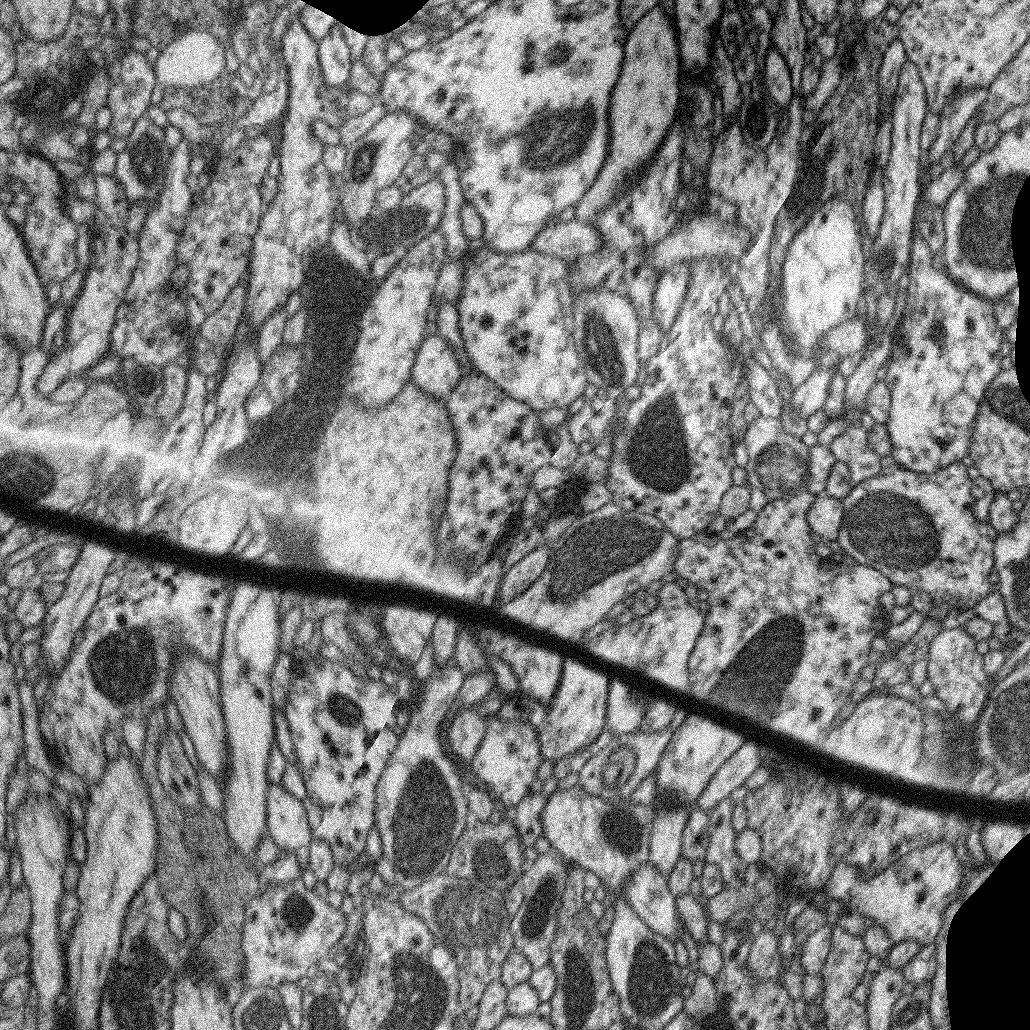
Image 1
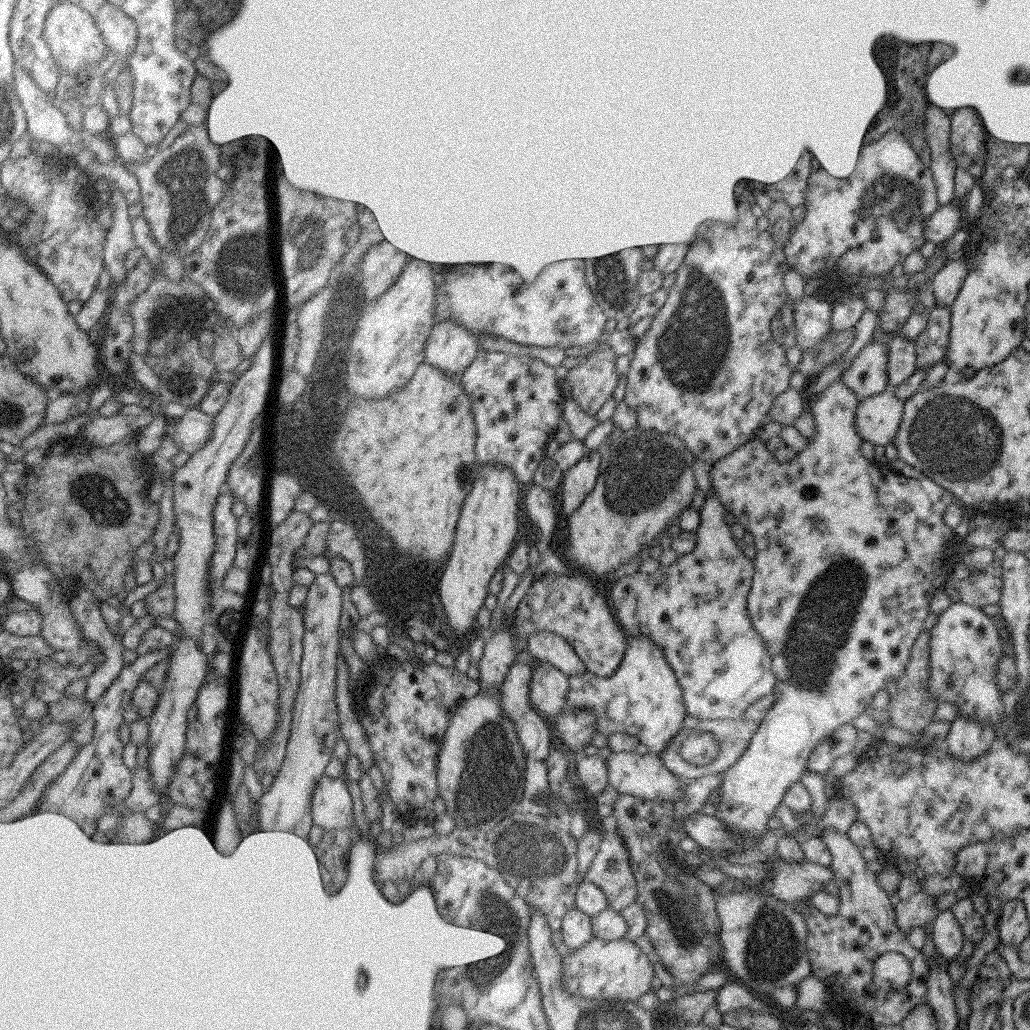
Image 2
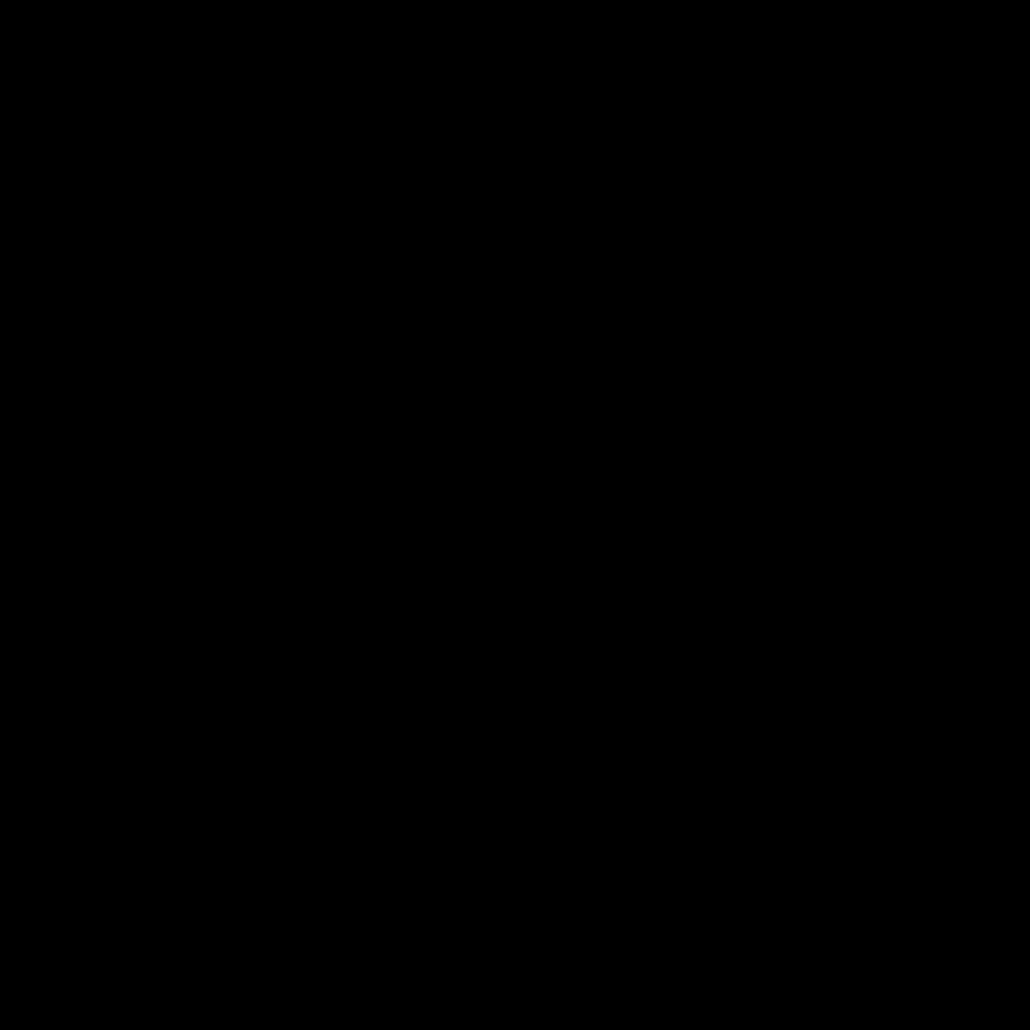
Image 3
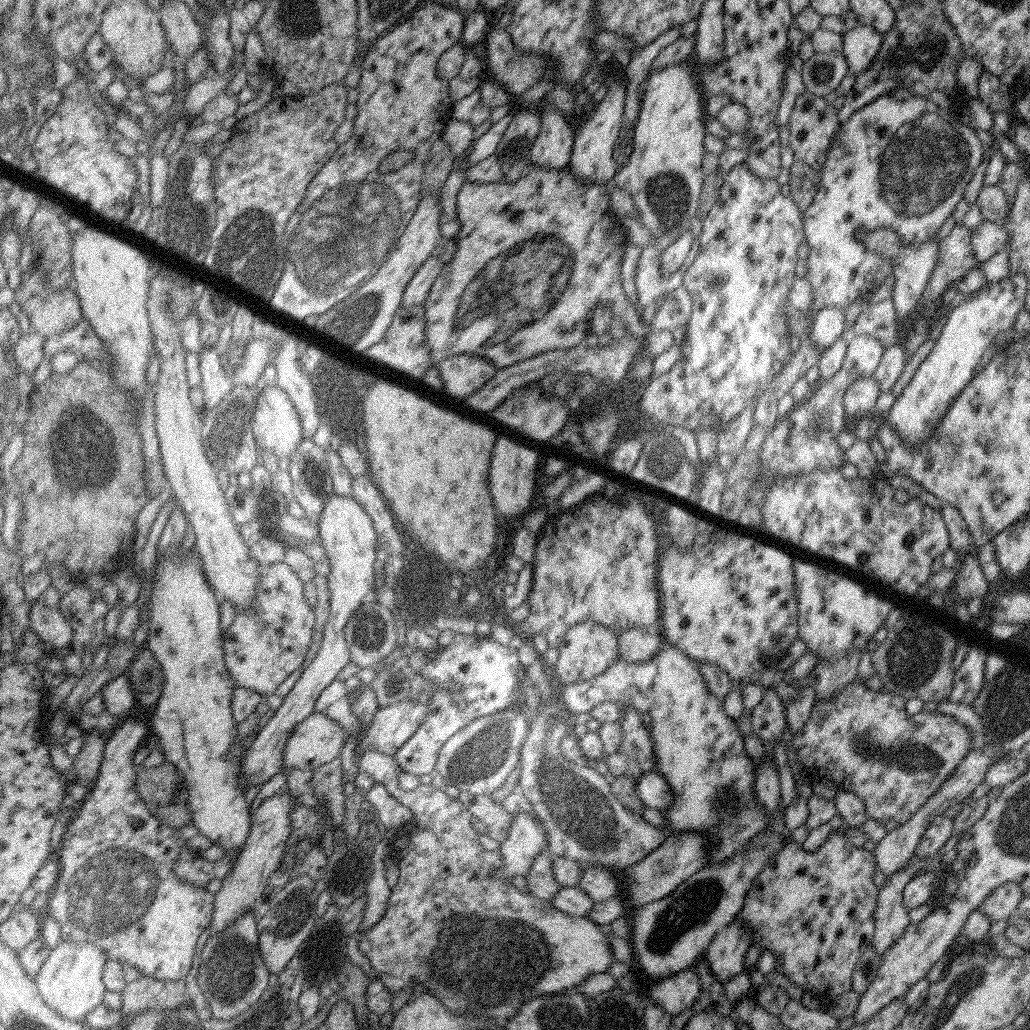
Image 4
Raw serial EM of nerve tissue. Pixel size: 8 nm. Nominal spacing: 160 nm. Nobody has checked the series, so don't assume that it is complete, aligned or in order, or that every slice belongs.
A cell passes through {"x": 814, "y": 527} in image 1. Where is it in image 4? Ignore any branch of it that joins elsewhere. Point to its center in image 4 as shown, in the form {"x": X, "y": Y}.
{"x": 859, "y": 399}

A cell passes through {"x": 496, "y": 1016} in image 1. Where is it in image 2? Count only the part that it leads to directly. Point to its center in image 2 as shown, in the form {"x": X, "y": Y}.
{"x": 575, "y": 927}

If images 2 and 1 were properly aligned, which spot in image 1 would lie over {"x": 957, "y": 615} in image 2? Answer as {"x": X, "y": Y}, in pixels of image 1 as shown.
{"x": 871, "y": 694}

